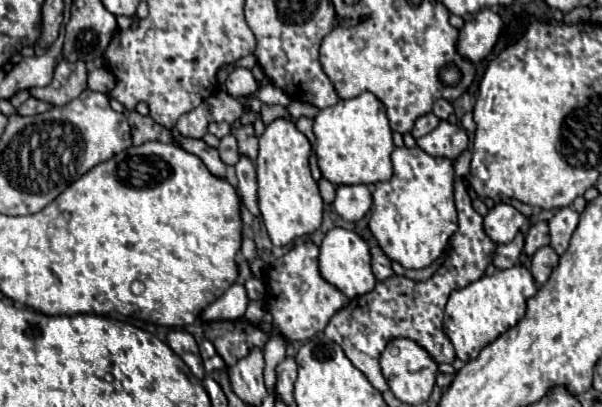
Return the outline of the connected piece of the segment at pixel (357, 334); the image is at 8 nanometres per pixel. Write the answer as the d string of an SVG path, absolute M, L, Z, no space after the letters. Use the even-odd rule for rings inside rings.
M455 179L455 205L457 205L457 211L459 211L459 231L451 237L449 241L449 247L447 247L447 261L439 267L439 271L429 279L429 281L411 281L407 277L401 277L401 275L393 275L381 283L375 285L373 291L369 291L367 295L363 297L357 297L353 301L349 301L347 307L339 309L331 321L327 323L325 327L325 335L339 343L345 351L345 355L349 357L349 361L367 375L369 383L379 389L379 391L389 391L389 385L381 373L381 367L379 367L379 355L381 351L385 349L385 345L391 341L391 339L397 339L397 337L407 337L407 339L413 339L417 341L423 349L427 349L431 353L431 357L437 361L437 363L453 363L455 359L455 349L451 345L451 341L447 339L445 331L443 331L443 311L445 311L445 303L451 295L451 291L457 291L457 289L463 289L467 287L469 283L477 281L483 277L485 273L485 267L491 263L493 259L493 253L495 253L495 243L487 237L485 229L483 229L483 217L477 215L471 207L471 197L467 193L467 187L461 183L461 179Z

